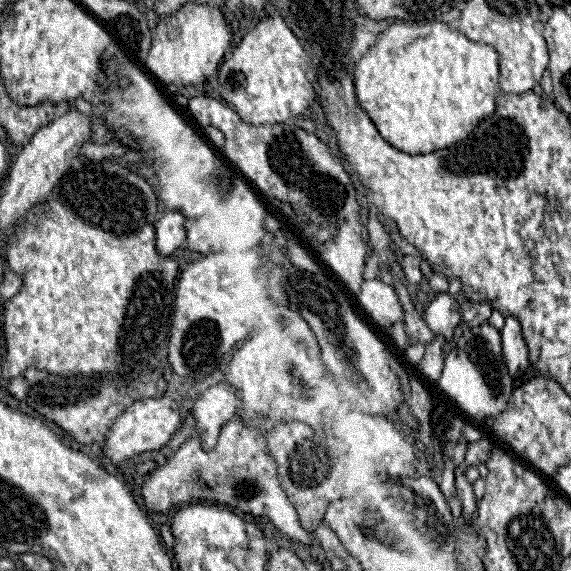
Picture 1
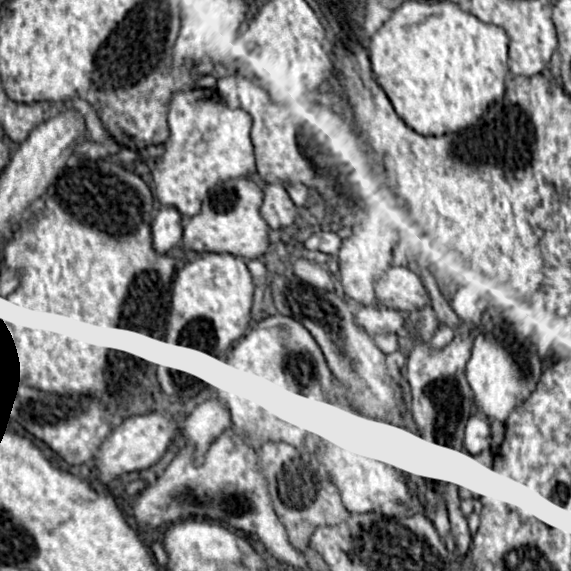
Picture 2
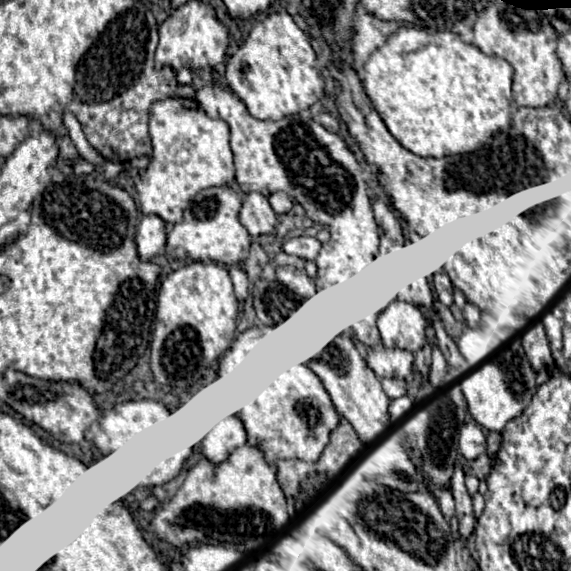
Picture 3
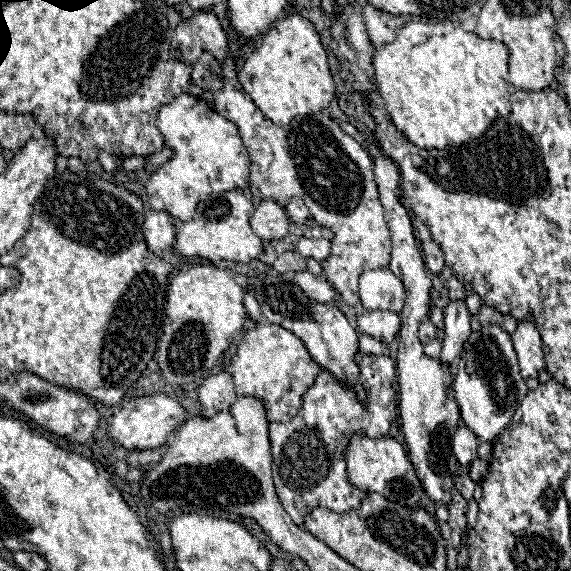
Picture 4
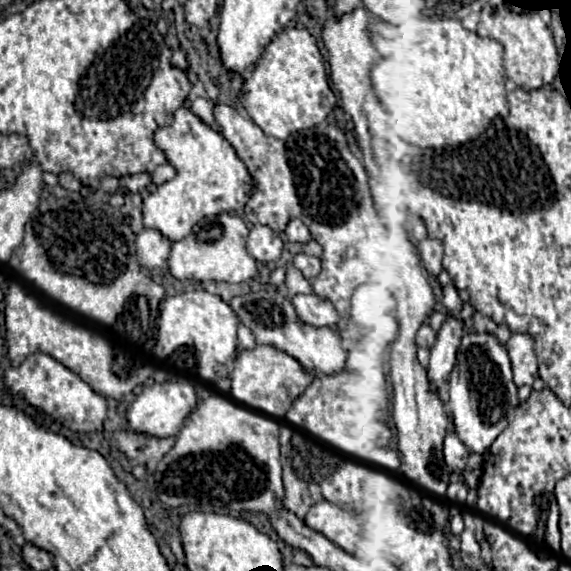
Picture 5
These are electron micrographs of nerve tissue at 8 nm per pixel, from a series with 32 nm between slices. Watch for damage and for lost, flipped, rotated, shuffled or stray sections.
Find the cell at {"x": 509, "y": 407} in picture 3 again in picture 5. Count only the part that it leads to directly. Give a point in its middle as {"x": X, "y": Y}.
{"x": 483, "y": 394}

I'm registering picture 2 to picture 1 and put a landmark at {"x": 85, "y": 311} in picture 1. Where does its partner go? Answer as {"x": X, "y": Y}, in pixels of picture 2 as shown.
{"x": 81, "y": 312}

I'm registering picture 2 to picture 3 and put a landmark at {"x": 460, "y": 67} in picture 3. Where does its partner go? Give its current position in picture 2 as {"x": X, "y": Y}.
{"x": 460, "y": 36}

